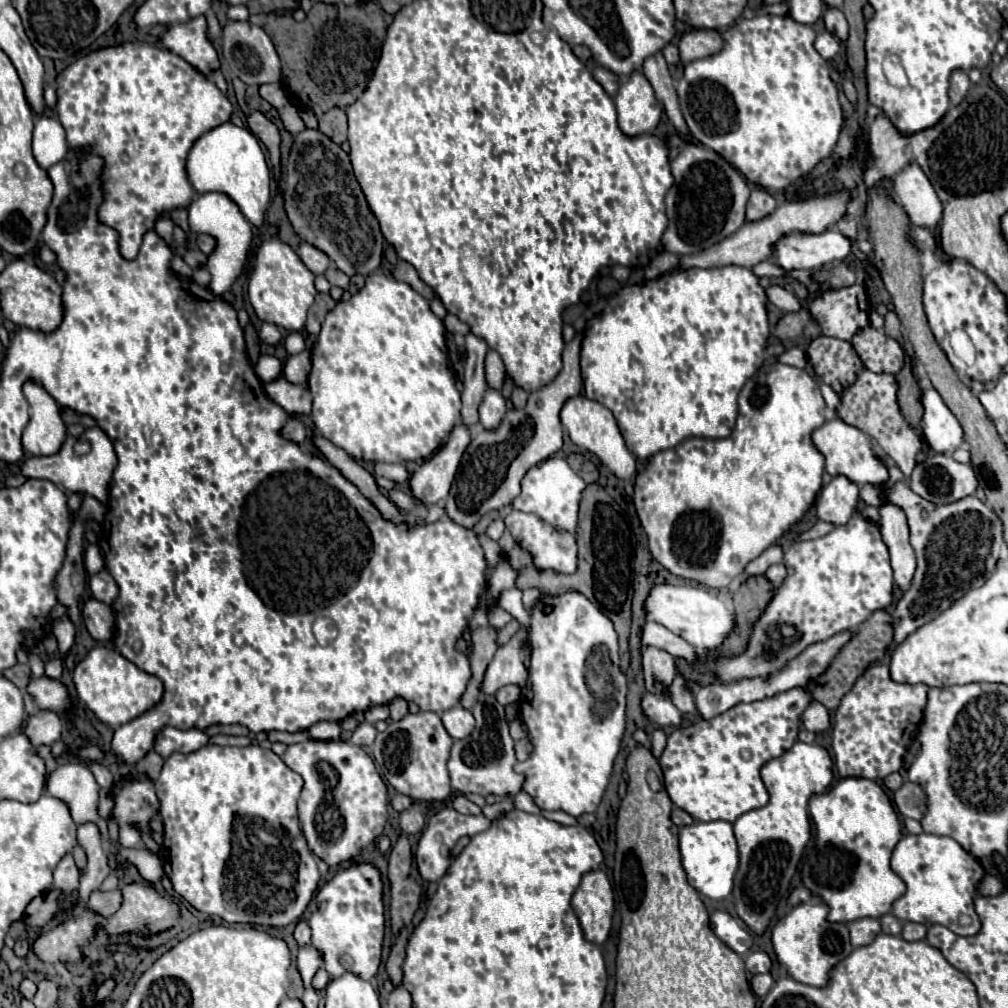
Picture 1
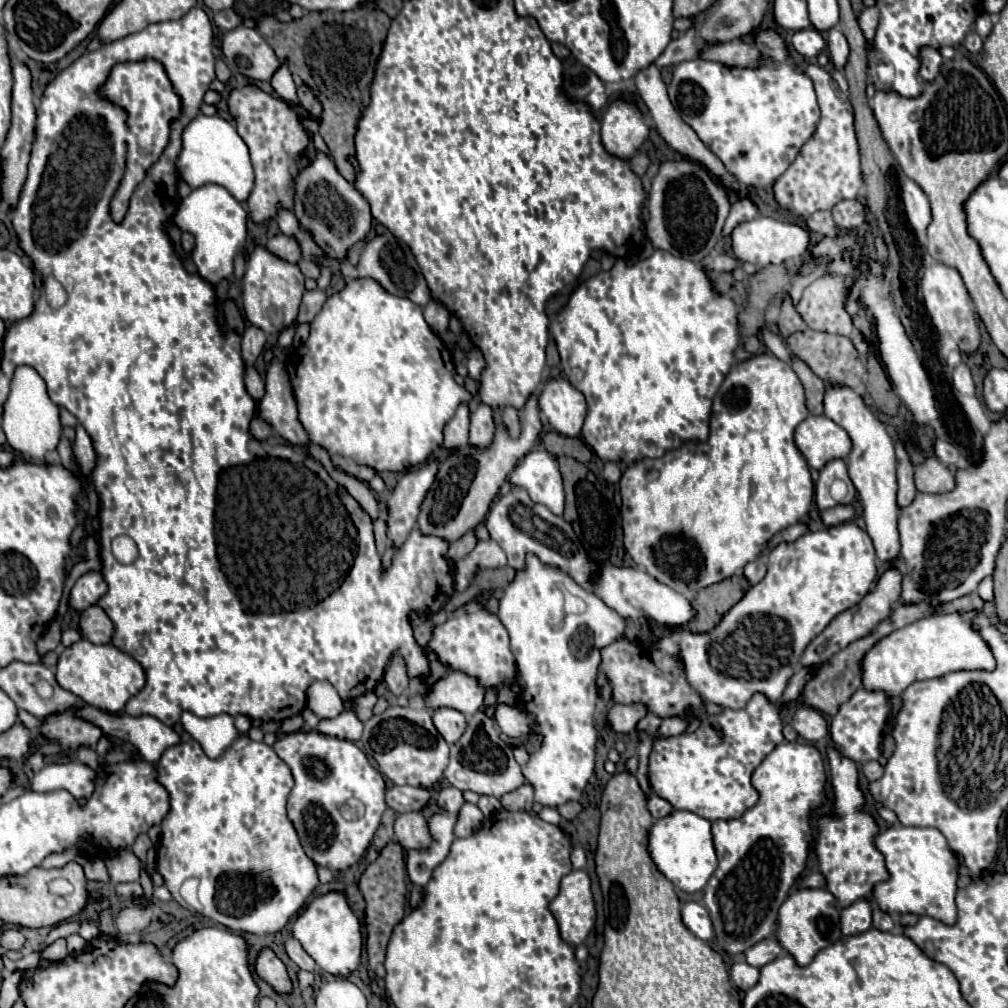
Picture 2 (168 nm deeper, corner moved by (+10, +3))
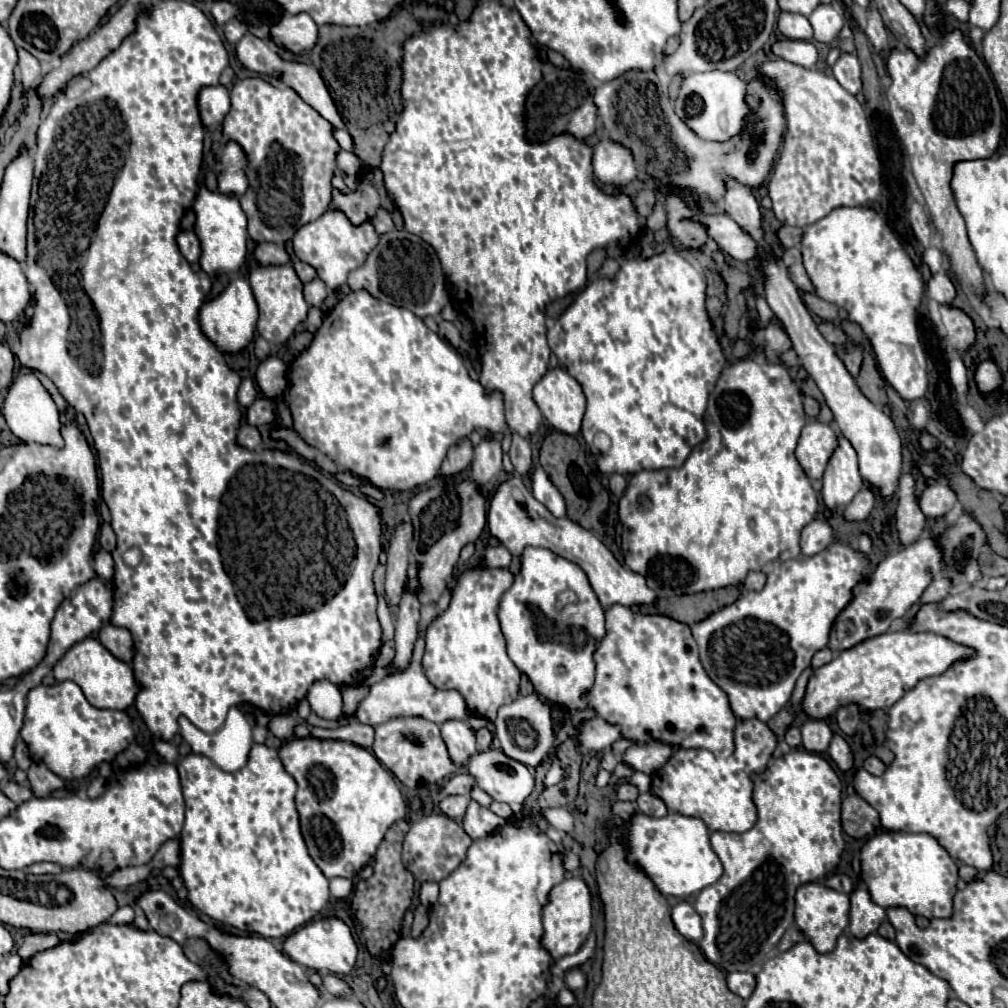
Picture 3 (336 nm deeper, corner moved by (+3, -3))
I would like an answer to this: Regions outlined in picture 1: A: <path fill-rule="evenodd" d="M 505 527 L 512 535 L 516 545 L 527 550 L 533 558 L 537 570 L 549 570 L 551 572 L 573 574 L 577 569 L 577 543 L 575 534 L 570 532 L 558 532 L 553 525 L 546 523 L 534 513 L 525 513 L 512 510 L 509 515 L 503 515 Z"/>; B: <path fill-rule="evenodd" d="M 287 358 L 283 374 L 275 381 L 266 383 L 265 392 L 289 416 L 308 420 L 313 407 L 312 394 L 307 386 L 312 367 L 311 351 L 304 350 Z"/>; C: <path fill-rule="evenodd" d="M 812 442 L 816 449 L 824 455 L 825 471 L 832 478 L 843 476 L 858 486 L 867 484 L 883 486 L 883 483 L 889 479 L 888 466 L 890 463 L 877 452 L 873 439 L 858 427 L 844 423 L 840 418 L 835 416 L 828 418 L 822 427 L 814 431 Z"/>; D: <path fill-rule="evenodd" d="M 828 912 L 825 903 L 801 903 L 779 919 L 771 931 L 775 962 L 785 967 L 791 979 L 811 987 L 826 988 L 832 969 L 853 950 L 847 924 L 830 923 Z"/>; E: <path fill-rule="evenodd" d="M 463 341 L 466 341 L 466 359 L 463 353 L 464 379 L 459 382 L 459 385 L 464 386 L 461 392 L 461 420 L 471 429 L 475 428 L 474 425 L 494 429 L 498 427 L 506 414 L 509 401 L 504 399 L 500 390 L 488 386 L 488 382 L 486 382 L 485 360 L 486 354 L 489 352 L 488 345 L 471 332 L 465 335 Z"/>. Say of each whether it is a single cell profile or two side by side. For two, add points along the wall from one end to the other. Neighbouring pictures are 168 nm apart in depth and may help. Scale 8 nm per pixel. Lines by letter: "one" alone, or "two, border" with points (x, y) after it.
A: one
B: two, border (282, 376), (285, 376), (291, 382), (306, 384)
C: one
D: one
E: two, border (489, 386), (483, 393), (478, 405), (479, 424)

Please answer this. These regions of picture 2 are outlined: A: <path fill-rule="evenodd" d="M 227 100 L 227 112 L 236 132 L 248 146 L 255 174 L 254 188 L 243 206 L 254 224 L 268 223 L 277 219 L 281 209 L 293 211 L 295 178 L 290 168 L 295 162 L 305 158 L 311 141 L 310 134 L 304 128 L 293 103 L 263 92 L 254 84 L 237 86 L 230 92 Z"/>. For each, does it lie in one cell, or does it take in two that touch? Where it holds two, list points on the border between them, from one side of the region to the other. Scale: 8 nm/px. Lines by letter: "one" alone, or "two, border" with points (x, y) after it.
A: one

